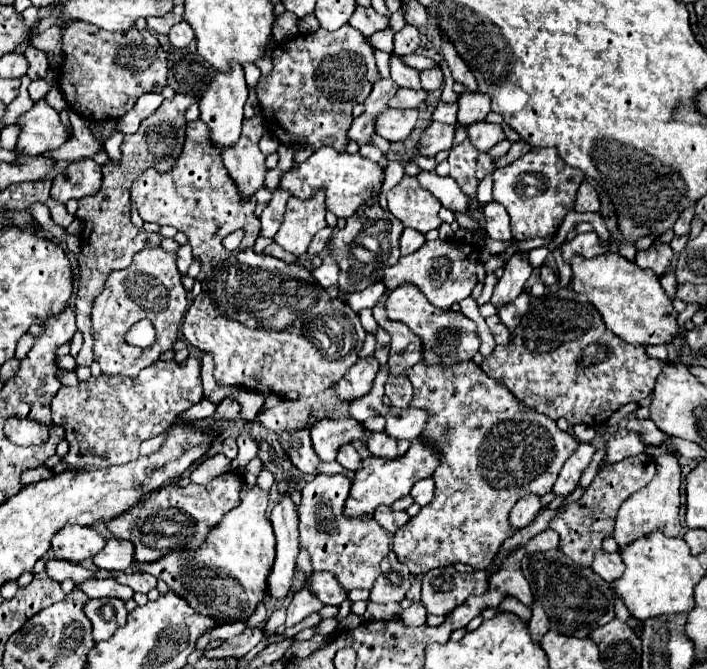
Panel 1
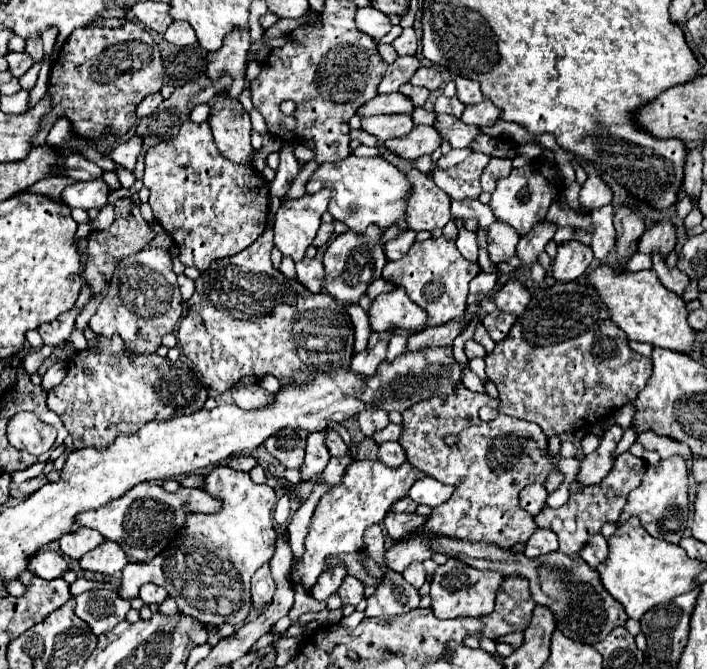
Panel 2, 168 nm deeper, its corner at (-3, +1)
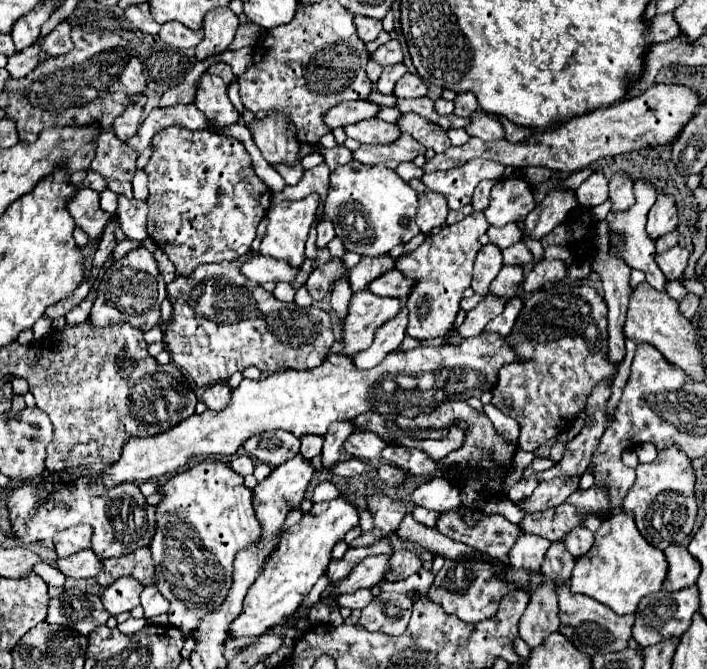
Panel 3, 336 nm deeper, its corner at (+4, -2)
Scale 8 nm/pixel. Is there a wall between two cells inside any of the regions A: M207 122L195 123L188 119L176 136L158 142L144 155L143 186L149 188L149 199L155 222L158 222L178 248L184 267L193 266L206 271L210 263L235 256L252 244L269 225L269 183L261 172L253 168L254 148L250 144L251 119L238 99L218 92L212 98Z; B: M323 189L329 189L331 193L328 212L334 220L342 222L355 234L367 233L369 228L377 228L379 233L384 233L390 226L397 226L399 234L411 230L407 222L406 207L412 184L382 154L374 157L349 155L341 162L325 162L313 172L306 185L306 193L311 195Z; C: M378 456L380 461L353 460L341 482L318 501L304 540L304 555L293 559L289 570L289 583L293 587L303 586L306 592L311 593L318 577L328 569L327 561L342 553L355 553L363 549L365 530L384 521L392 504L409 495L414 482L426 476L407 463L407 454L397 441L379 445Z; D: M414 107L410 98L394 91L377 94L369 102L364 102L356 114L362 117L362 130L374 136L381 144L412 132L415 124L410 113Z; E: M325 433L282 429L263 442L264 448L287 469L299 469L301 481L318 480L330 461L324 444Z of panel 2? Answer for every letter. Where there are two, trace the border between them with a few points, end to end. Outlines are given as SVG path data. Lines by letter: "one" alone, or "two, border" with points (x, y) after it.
A: two, border (207, 122), (217, 149), (225, 157), (236, 163), (252, 166)
B: one
C: two, border (380, 461), (390, 467), (397, 467), (402, 463), (406, 463)
D: two, border (409, 114), (407, 112), (382, 113), (362, 117)
E: two, border (309, 433), (304, 442), (303, 462), (299, 468)

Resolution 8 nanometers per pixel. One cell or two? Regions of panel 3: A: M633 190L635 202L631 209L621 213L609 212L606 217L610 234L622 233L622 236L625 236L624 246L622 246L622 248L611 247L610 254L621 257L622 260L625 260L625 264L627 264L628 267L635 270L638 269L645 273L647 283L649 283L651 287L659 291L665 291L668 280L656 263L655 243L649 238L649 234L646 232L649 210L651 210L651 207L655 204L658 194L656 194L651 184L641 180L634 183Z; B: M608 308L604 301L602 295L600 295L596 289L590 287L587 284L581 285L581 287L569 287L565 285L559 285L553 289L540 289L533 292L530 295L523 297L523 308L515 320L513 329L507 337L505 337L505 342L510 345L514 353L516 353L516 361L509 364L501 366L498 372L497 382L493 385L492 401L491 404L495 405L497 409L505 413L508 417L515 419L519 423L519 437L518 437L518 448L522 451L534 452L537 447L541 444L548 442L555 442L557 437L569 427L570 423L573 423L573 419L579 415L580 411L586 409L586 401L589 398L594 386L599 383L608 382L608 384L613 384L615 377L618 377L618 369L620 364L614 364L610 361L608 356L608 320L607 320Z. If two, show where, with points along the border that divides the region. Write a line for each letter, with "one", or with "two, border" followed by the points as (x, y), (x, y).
A: one
B: one

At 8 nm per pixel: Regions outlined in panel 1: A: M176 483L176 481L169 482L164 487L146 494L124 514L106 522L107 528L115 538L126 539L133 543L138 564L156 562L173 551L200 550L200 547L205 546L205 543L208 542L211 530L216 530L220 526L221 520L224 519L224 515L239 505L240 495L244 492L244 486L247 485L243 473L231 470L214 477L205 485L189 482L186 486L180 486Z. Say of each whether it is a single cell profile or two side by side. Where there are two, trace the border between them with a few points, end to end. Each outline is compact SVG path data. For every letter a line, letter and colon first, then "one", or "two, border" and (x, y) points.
A: one

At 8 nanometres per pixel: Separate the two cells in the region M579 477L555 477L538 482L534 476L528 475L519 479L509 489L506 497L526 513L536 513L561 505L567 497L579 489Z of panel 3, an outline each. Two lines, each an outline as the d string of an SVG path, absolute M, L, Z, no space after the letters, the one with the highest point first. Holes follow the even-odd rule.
M528 475L525 478L519 479L519 481L509 489L506 497L511 499L516 506L520 506L520 503L528 500L529 496L533 494L537 485L539 485L538 479L532 475Z
M555 477L551 480L539 482L528 500L520 503L520 509L526 513L536 513L552 509L561 505L567 497L579 489L579 477Z

